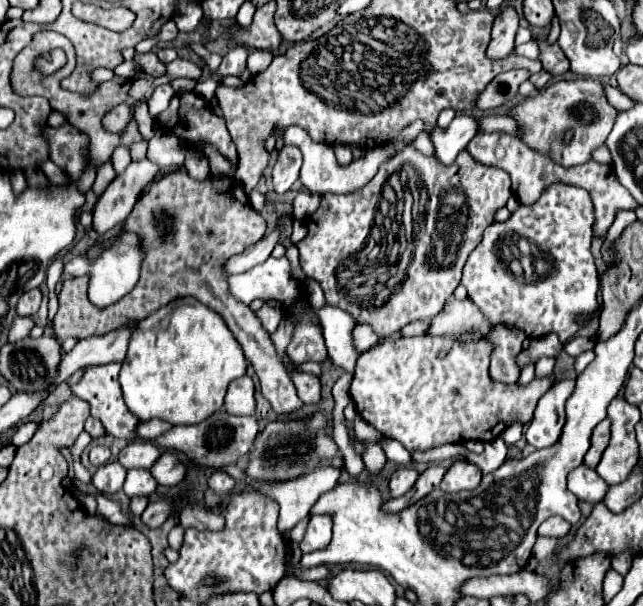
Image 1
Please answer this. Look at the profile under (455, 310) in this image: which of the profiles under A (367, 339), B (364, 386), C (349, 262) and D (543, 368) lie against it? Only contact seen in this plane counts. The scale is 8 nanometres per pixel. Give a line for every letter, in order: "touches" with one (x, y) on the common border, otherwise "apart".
A: apart
B: touches (441, 335)
C: touches (442, 307)
D: apart

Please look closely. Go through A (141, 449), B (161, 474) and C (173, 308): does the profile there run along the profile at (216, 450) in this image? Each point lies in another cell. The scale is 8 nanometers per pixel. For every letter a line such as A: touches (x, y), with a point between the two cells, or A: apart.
A: touches (157, 445)
B: touches (170, 449)
C: touches (199, 422)

